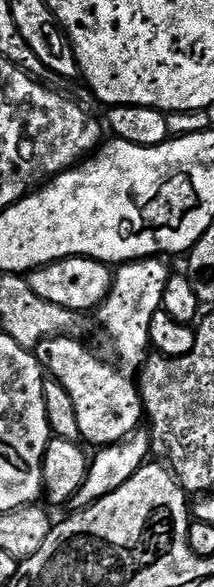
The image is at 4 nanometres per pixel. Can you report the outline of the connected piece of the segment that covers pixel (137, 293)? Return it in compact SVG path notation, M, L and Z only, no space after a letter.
M153 257L117 266L110 293L98 308L101 325L108 330L117 353L124 358L128 367L139 368L149 358L150 321L154 321L154 313L158 313L164 306L164 294L170 274L170 268L164 263L167 262L163 258Z

